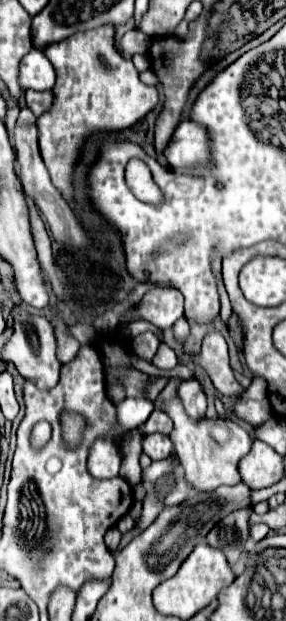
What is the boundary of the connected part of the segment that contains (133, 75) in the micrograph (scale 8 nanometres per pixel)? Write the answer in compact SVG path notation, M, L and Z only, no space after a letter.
M95 27L95 31L83 31L79 35L71 35L71 39L63 39L55 45L49 45L45 49L45 57L51 61L51 65L57 71L57 83L53 87L53 105L47 113L43 113L37 119L39 129L39 147L41 157L51 173L53 185L63 193L65 199L69 199L69 185L73 175L75 159L79 157L79 149L83 145L83 139L97 131L121 131L125 127L135 125L139 119L143 119L159 101L157 89L149 87L139 81L139 73L133 67L129 59L123 59L123 55L115 47L115 27Z

